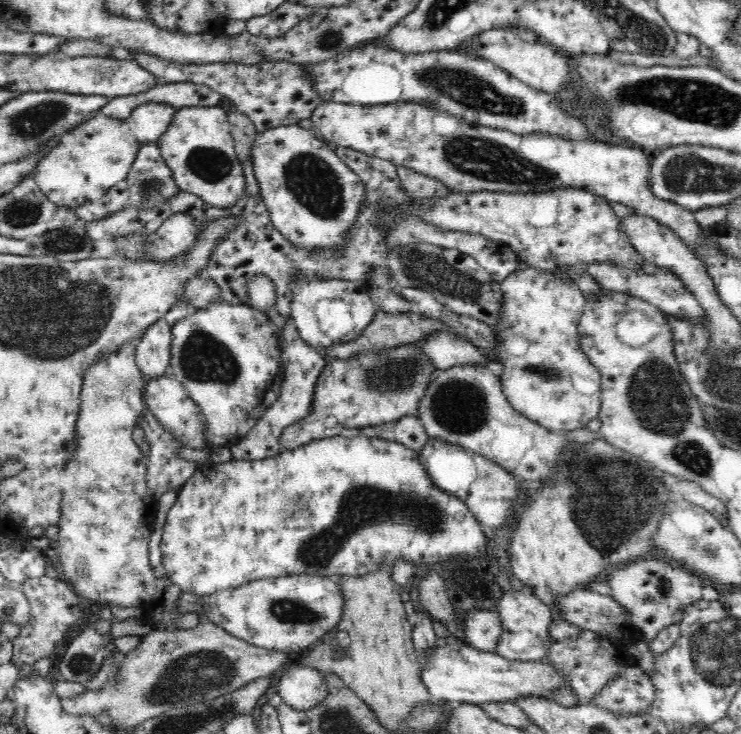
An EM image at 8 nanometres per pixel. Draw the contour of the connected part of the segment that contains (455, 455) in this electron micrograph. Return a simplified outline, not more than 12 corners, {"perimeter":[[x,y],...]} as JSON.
{"perimeter":[[430,437],[418,460],[438,488],[466,499],[475,480],[464,447]]}

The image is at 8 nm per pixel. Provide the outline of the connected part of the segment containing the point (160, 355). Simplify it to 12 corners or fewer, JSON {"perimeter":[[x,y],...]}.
{"perimeter":[[165,317],[137,342],[135,361],[151,379],[169,374],[173,334]]}

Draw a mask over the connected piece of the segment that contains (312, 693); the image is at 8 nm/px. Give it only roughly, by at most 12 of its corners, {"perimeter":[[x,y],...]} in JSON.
{"perimeter":[[302,663],[282,672],[277,692],[308,712],[328,698],[323,676]]}

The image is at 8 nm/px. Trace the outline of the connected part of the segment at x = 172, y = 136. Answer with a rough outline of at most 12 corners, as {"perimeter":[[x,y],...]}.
{"perimeter":[[177,108],[158,140],[176,185],[218,209],[246,196],[226,112]]}

